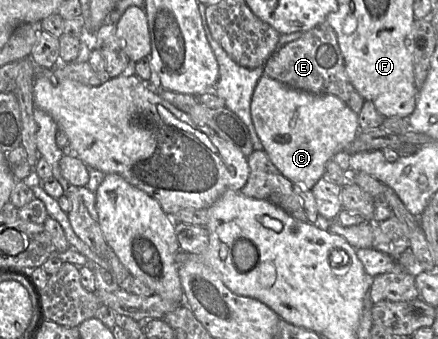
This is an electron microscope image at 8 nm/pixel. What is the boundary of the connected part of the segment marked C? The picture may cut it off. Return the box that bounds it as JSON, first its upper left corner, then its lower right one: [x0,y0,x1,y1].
[251,76,360,190]

